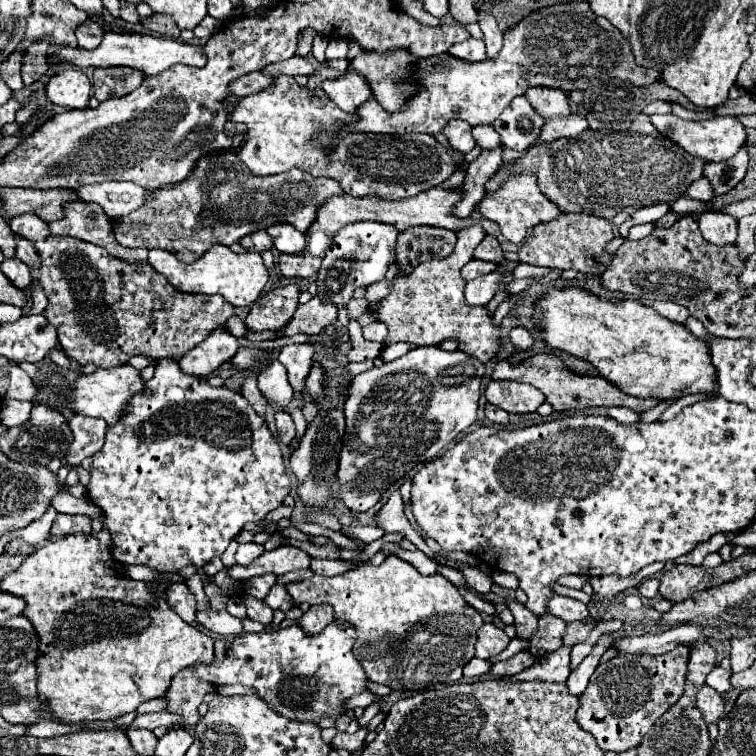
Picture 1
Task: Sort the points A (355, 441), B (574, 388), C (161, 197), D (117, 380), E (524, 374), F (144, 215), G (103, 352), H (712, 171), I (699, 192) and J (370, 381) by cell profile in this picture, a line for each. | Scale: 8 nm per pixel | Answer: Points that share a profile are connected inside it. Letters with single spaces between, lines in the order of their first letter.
A J
B E
C F
D
G
H
I

